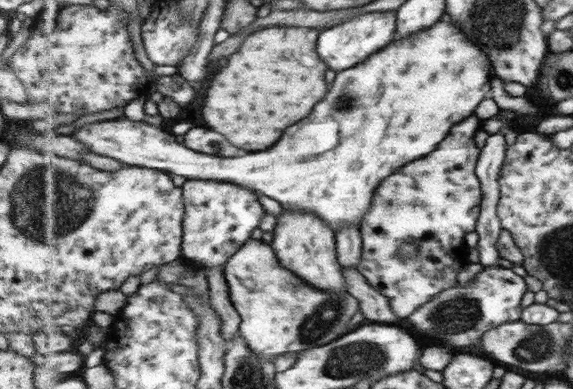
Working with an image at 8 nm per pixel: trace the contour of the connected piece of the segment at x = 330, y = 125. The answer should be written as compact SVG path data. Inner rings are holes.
M452 17L449 21L438 21L431 29L420 31L417 35L396 39L391 46L372 57L365 63L359 63L355 69L341 71L333 81L329 95L317 105L317 111L313 111L309 119L289 127L289 131L285 131L281 137L281 143L243 157L219 159L219 155L193 151L185 147L185 143L177 145L175 135L169 135L149 123L137 123L131 119L102 120L101 123L78 128L73 126L71 129L77 131L68 134L84 143L93 153L111 157L127 166L161 170L170 175L181 175L187 180L236 183L260 191L278 201L283 209L317 214L329 222L335 231L345 226L360 226L365 214L372 209L381 181L397 173L403 165L435 151L437 145L449 135L451 127L471 117L479 103L487 99L493 81L489 55L481 51L479 45L469 41Z

